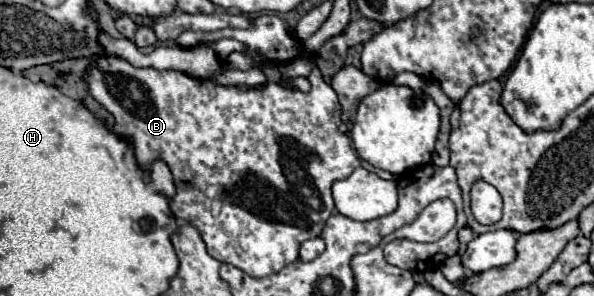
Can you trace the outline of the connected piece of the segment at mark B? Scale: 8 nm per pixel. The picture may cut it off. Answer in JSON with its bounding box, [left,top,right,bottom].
[86,55,393,279]

